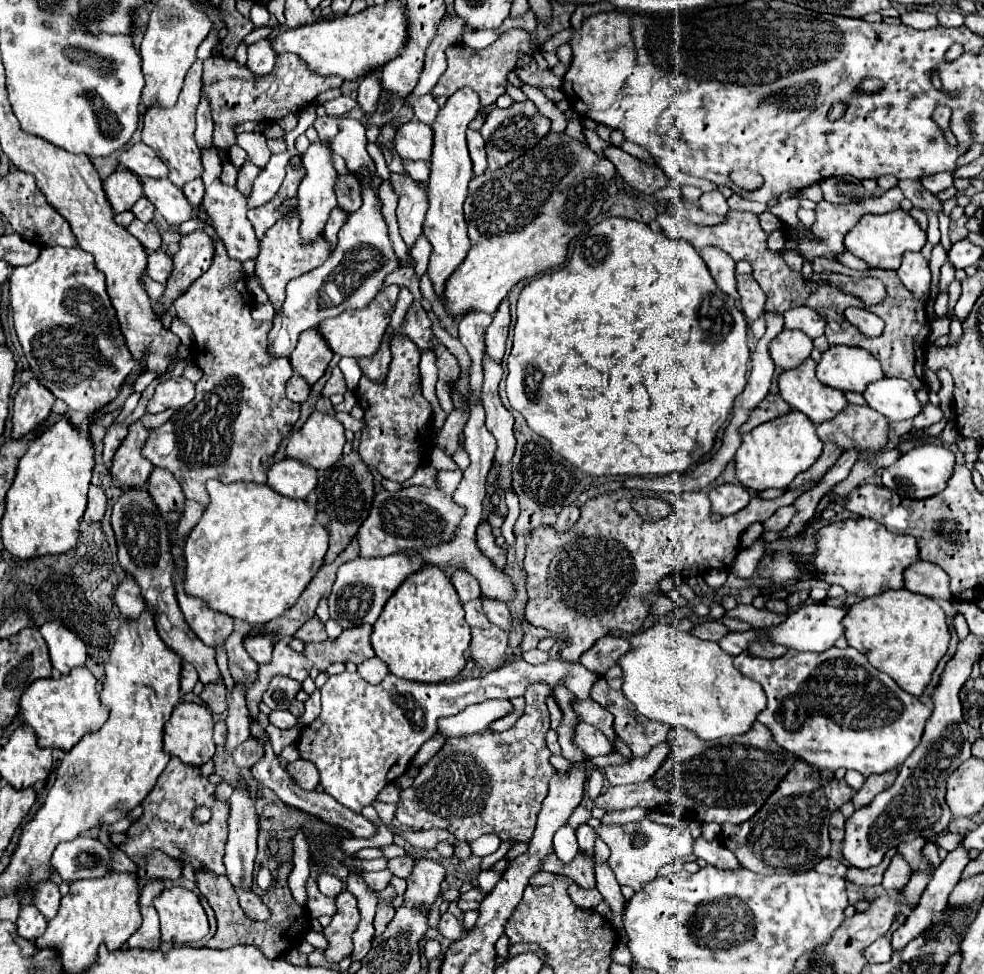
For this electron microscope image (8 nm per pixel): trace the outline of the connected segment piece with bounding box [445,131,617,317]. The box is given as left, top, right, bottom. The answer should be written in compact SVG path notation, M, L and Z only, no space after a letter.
M551 131L533 149L529 149L523 157L509 163L507 167L485 171L483 175L473 177L465 201L465 219L469 225L471 249L445 285L447 311L453 317L461 317L471 309L493 315L497 305L507 297L515 283L531 279L551 267L563 265L567 259L569 241L579 235L583 227L593 223L593 219L601 213L615 175L617 169L613 163L609 163L609 159L599 157L579 139L569 137L567 131Z

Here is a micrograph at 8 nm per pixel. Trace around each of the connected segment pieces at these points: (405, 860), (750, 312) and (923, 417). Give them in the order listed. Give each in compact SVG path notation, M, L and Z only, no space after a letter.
M409 855L389 859L389 863L387 863L387 867L391 869L391 873L397 875L397 877L403 877L403 879L407 879L407 877L411 875L413 865L415 865L415 859L409 857Z
M737 275L737 291L741 295L741 307L749 321L757 319L763 313L765 305L765 293L757 285L757 281L751 275Z
M925 405L923 411L913 419L913 427L915 429L925 429L927 425L933 425L937 421L943 419L943 411L939 407L933 407L933 405Z

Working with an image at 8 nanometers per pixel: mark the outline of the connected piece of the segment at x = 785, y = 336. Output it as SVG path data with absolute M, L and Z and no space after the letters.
M783 329L771 343L769 355L773 363L781 369L795 369L811 355L813 341L797 329Z

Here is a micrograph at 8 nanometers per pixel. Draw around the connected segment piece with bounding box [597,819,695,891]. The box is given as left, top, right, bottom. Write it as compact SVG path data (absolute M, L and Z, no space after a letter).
M649 819L637 821L637 823L627 823L621 827L605 827L601 825L597 829L597 835L609 845L611 855L609 855L609 865L615 871L615 877L621 885L629 885L635 891L643 889L643 883L649 879L657 877L659 869L679 857L687 857L693 853L693 837L689 829L679 829L679 827L669 827L669 825L657 825L651 823Z

